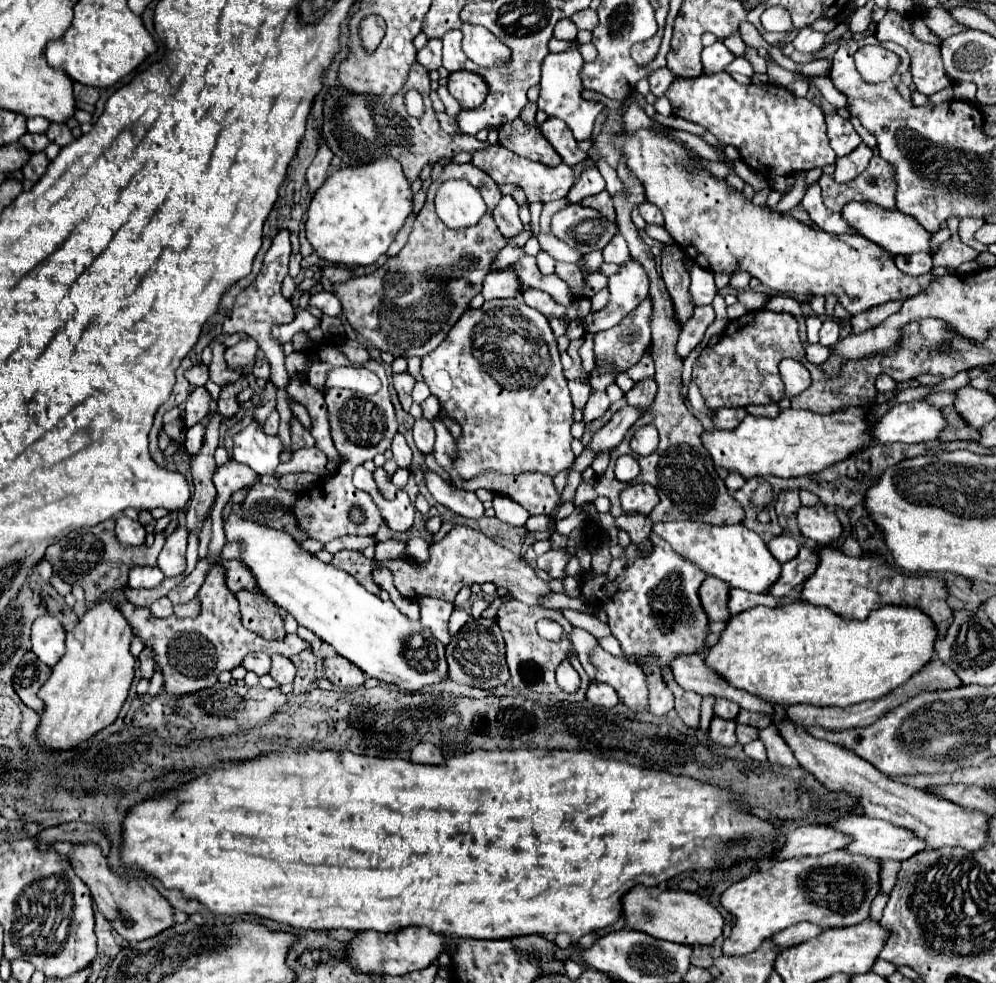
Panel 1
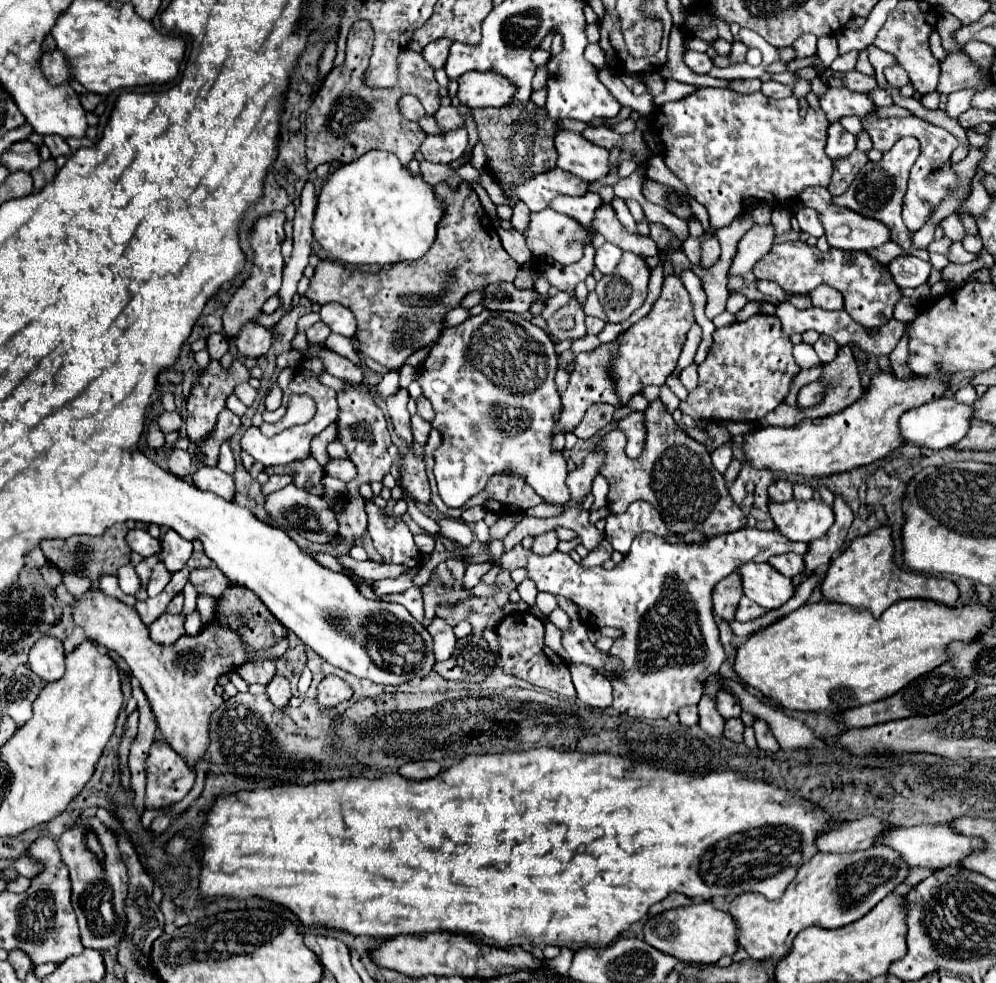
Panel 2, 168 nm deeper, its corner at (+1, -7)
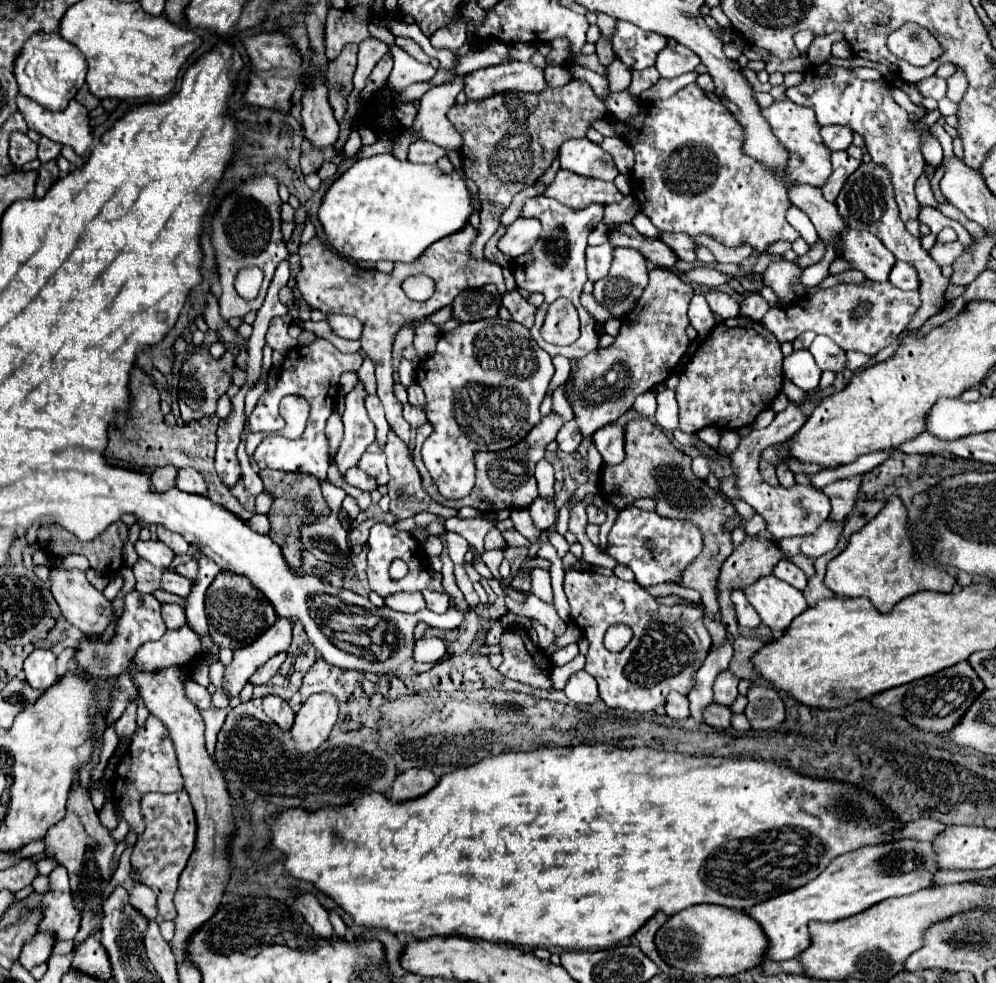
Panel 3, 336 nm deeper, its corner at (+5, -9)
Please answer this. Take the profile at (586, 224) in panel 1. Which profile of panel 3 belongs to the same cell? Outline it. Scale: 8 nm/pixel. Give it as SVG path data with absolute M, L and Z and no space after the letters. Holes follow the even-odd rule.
M518 218L516 222L512 222L508 226L506 234L498 240L496 246L506 256L518 258L536 244L540 232L542 232L542 226L534 218Z

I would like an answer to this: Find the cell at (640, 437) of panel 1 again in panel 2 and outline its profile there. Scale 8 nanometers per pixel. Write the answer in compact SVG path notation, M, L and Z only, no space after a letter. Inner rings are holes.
M632 412L626 418L622 418L618 422L618 428L624 430L624 434L628 436L628 444L626 444L626 454L628 458L636 458L640 456L640 452L644 450L644 412Z

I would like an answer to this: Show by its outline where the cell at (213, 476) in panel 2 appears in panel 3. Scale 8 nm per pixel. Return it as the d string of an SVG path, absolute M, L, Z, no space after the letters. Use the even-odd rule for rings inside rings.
M180 468L176 474L176 488L190 494L206 494L206 482L194 468Z

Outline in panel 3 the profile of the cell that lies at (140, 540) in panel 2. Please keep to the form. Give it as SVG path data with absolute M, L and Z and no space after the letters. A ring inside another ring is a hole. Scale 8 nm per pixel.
M138 540L136 542L136 552L138 552L140 558L152 562L158 568L168 568L172 564L172 560L174 560L172 550L166 544L158 542L158 540L148 540L148 542Z

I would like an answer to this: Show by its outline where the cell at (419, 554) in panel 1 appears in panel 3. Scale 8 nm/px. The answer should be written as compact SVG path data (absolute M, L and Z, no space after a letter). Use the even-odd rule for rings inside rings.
M422 638L414 646L416 662L438 662L446 654L446 646L440 638Z

